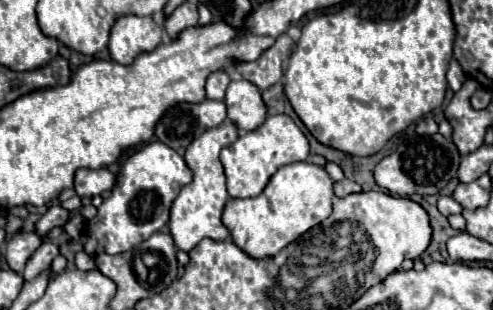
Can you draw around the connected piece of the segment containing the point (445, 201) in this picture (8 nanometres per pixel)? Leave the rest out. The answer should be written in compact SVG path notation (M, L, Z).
M440 196L440 198L438 198L438 210L440 210L442 216L452 216L452 214L462 214L464 208L462 208L454 198L450 198L450 196Z

